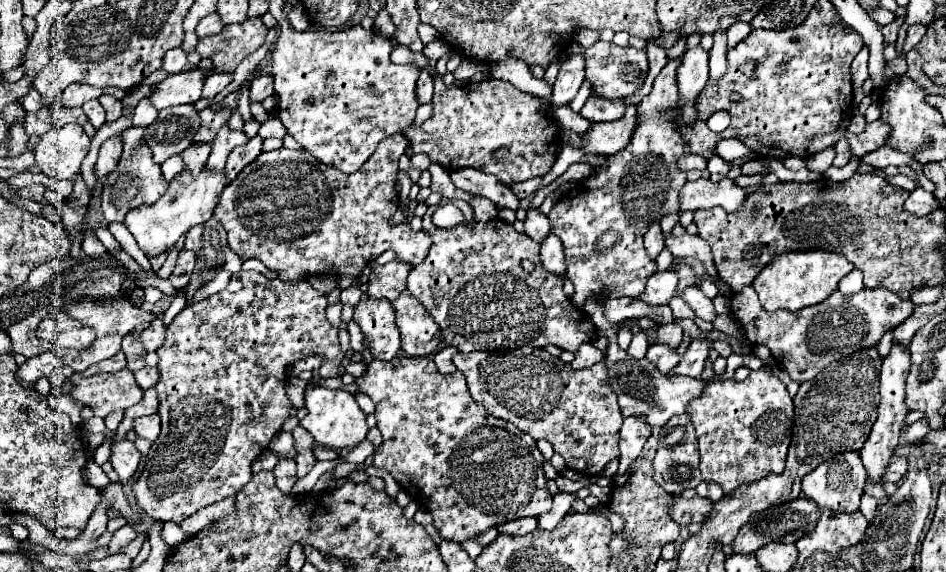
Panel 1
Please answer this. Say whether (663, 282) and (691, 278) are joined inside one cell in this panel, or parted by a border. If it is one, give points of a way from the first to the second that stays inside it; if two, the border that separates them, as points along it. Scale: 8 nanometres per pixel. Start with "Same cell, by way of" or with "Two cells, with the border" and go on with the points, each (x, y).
Two cells, with the border (668, 270), (675, 270), (679, 276), (677, 290), (675, 291), (674, 296)

